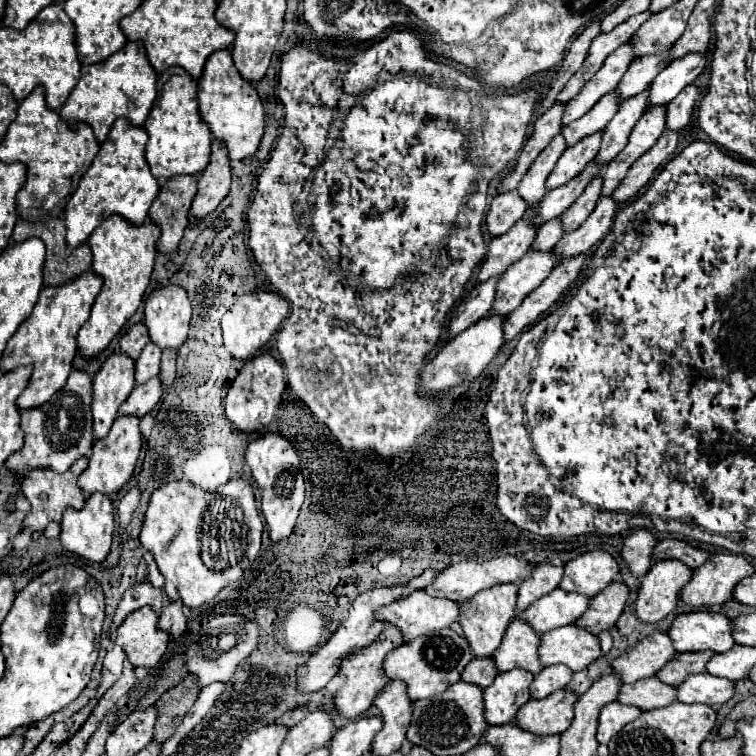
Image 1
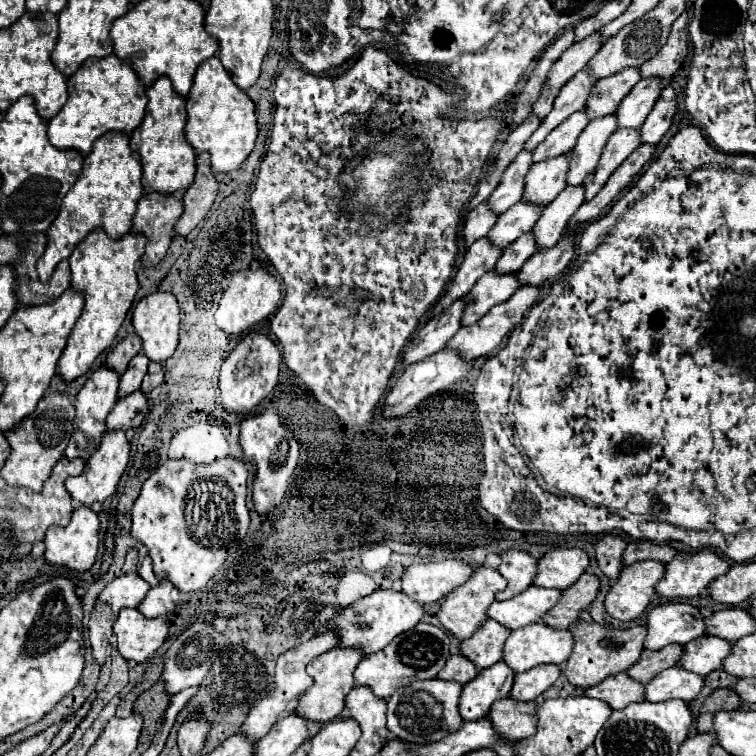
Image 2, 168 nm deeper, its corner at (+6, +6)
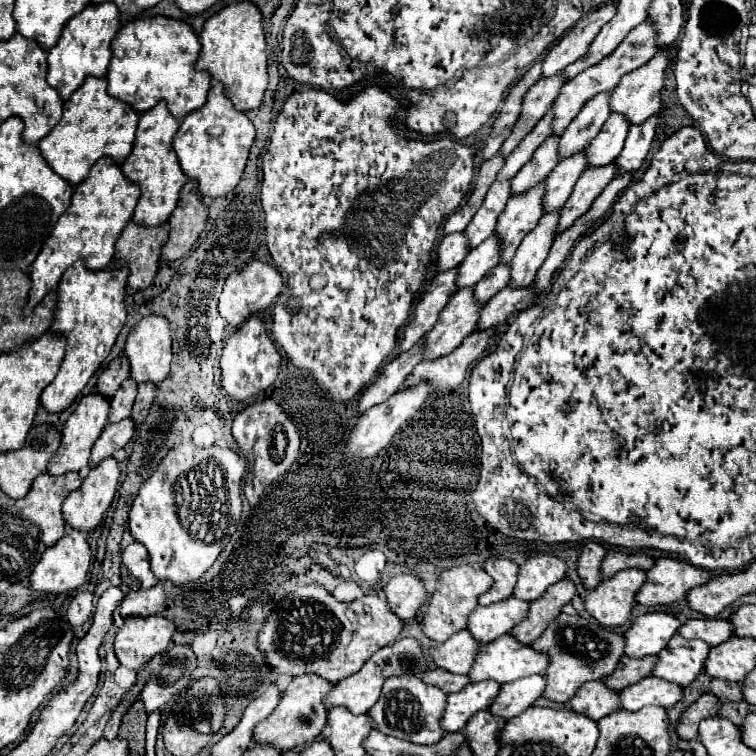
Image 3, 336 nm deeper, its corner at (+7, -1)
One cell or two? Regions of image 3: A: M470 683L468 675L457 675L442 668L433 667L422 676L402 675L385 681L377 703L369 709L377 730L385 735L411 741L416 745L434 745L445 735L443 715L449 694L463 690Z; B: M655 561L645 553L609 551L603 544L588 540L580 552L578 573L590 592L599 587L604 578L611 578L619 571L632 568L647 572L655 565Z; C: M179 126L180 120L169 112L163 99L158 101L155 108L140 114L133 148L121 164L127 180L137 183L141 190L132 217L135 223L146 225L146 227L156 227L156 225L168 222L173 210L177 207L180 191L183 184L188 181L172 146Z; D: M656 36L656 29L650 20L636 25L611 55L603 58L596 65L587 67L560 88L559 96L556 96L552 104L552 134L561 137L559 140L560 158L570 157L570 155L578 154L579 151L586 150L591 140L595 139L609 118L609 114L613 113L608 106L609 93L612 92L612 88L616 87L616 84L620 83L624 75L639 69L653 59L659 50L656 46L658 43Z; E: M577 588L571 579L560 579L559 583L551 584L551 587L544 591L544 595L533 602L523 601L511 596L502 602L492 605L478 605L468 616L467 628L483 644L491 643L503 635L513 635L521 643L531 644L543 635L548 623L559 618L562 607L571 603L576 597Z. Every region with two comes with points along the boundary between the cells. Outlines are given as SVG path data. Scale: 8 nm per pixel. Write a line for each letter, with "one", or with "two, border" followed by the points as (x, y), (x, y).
A: two, border (421, 677), (425, 683), (434, 684), (448, 695)
B: two, border (608, 550), (603, 557), (601, 565), (601, 576), (603, 578)
C: one
D: two, border (608, 93), (606, 91), (598, 93), (585, 102), (560, 135)
E: two, border (530, 602), (527, 608), (527, 615), (510, 633)

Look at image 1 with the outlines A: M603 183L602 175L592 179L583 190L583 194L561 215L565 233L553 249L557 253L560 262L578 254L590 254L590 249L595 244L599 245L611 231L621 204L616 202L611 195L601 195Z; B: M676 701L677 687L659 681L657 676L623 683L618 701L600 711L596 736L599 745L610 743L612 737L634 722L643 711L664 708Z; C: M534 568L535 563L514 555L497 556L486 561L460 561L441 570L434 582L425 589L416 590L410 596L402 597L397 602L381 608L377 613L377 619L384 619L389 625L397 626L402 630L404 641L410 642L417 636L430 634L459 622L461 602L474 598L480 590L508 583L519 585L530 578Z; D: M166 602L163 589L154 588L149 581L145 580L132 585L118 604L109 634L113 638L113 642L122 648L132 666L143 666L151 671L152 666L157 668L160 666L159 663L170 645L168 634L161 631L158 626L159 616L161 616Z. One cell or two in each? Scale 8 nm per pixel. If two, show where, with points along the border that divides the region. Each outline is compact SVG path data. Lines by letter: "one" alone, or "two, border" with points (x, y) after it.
A: two, border (601, 195), (586, 219), (575, 229), (565, 233)
B: two, border (616, 701), (637, 705), (643, 710)
C: two, border (424, 589), (430, 594), (448, 597), (460, 603)
D: two, border (158, 617), (148, 605), (135, 609), (115, 628), (114, 637)

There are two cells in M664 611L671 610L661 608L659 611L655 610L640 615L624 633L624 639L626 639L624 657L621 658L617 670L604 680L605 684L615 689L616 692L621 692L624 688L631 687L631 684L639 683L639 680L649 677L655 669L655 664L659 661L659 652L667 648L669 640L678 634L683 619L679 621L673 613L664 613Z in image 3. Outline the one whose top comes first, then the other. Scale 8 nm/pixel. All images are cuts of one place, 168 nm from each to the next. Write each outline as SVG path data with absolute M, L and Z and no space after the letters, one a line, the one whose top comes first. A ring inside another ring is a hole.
M661 608L659 611L655 610L654 612L648 612L644 615L640 615L636 620L634 620L629 630L624 633L624 639L626 639L626 643L624 644L624 656L635 659L642 659L643 657L650 655L659 656L659 652L663 651L663 648L667 648L669 640L673 638L674 635L678 634L679 629L683 624L683 619L679 621L673 613L664 613L664 611L671 610Z
M650 655L642 659L631 657L622 657L617 670L605 678L604 682L616 692L623 691L631 684L639 683L639 680L645 679L652 674L655 664L659 661L658 656Z

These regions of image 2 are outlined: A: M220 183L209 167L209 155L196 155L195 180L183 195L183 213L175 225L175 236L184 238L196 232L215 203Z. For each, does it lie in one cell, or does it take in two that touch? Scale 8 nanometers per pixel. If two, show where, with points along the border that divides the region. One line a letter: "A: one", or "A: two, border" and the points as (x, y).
A: one

